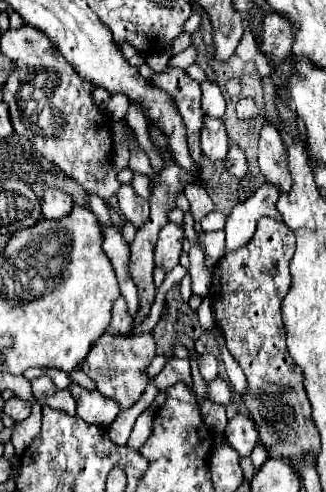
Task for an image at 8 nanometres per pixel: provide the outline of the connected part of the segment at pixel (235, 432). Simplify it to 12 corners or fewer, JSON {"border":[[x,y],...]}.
{"border":[[247,415],[225,427],[227,441],[241,457],[251,457],[259,437]]}

